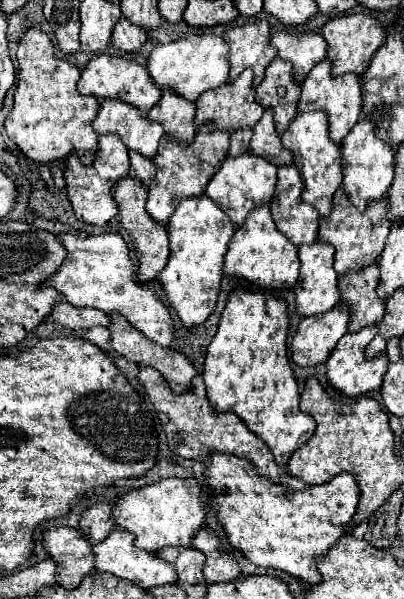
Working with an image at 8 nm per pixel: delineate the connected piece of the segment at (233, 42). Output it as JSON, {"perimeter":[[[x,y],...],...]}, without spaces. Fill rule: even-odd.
{"perimeter":[[[267,20],[231,28],[223,40],[229,46],[229,80],[233,82],[245,68],[253,70],[253,88],[263,80],[267,64],[277,56],[269,46],[271,28]]]}

